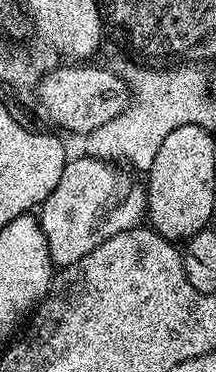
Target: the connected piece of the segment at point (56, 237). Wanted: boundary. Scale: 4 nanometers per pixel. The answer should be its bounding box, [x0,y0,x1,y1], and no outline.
[39,155,147,267]

